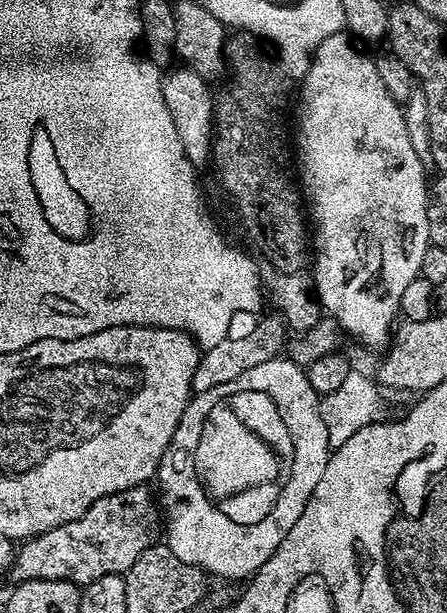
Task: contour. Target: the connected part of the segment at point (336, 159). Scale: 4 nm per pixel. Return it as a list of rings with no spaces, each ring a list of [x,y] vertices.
[[[341,32],[334,36],[326,36],[326,40],[322,40],[315,52],[312,53],[312,63],[306,72],[302,89],[298,94],[301,102],[308,104],[308,106],[302,107],[304,119],[302,120],[302,129],[300,129],[300,140],[301,149],[304,152],[304,167],[306,168],[310,204],[316,210],[316,219],[311,223],[314,227],[314,266],[316,262],[314,281],[316,283],[316,296],[320,300],[321,307],[331,317],[335,318],[345,335],[353,334],[364,346],[381,346],[381,348],[384,348],[390,342],[388,322],[393,321],[392,323],[395,323],[397,321],[402,292],[406,289],[409,277],[419,275],[422,268],[422,258],[430,245],[428,225],[426,224],[429,183],[426,178],[424,182],[426,165],[418,158],[418,153],[414,152],[413,145],[410,144],[401,103],[394,101],[390,92],[386,92],[386,87],[382,85],[382,79],[378,76],[375,61],[371,57],[368,59],[362,51],[355,50],[352,45],[354,45],[353,39],[347,33]]]

